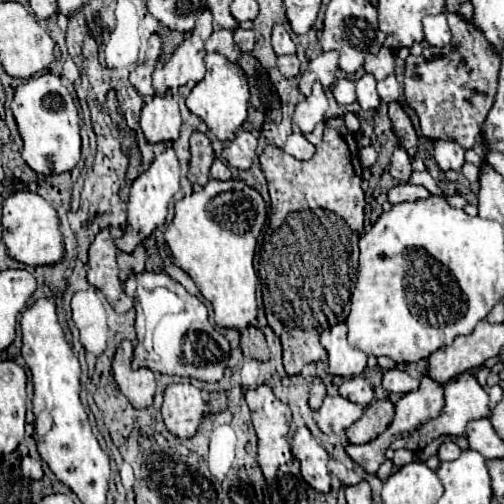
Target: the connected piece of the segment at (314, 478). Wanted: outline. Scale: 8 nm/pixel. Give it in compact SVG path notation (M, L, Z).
M306 426L298 428L290 440L292 454L300 462L300 472L304 480L318 492L330 492L330 472L328 472L328 452L310 434Z

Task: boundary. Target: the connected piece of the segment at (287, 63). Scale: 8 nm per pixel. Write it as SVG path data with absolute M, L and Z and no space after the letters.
M278 56L278 70L286 78L296 78L300 72L300 60L296 56Z

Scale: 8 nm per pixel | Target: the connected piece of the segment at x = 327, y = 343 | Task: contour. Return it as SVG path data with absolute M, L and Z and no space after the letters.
M340 322L330 326L320 334L320 344L328 352L328 370L334 376L358 376L366 368L366 354L358 348L352 348L346 340L346 324Z

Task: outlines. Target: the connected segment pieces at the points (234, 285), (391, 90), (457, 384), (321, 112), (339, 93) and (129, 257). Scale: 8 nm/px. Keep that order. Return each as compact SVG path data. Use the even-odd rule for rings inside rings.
M238 178L232 180L210 180L204 188L192 192L190 196L184 196L176 204L176 216L166 228L165 241L169 246L173 263L180 266L200 288L202 296L212 302L214 308L214 320L224 328L246 328L257 326L257 301L256 288L258 275L254 272L252 260L254 260L254 248L256 238L264 226L266 220L266 204L262 196L244 184Z
M394 74L388 76L386 80L378 82L378 94L384 102L396 102L400 98L400 84Z
M462 374L454 380L450 380L446 384L446 390L444 390L444 396L446 396L446 406L442 410L442 414L434 420L430 420L426 426L422 426L420 430L416 430L408 440L404 440L404 446L400 446L398 442L392 446L392 450L398 450L398 448L410 448L410 450L420 450L424 446L428 446L432 440L440 438L440 436L464 436L466 434L466 424L472 422L472 420L480 420L480 418L488 418L490 416L490 406L488 406L488 394L486 390L478 384L478 380L472 376L472 374Z
M320 82L312 86L312 94L296 106L294 112L294 124L302 130L302 134L310 134L318 122L324 120L328 110L328 98L326 90L322 88Z
M348 78L338 80L332 92L334 92L334 98L338 100L338 104L352 104L352 102L356 102L354 82L352 82L352 80L348 80Z
M138 246L134 252L126 254L126 252L118 252L118 268L120 268L120 280L126 282L126 278L130 274L136 272L144 272L144 264L146 264L146 250L144 246Z

